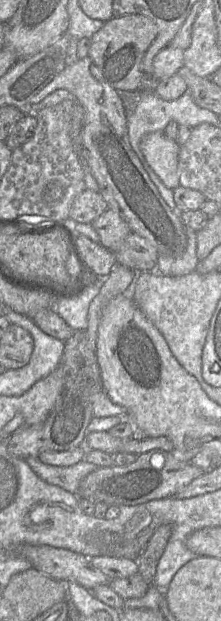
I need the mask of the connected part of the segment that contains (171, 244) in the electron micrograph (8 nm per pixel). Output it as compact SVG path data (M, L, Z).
M88 55L66 66L32 98L32 104L39 103L58 89L65 89L76 98L84 112L80 144L85 150L86 161L108 208L121 216L131 233L143 237L152 244L158 254L177 257L187 247L186 226L179 213L172 210L162 198L139 156L133 150L128 136L126 110L119 92L110 85L98 81L92 75L90 65L91 59Z

